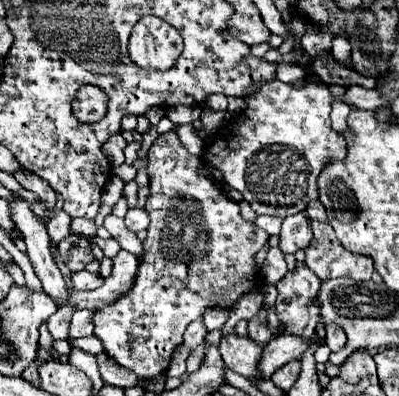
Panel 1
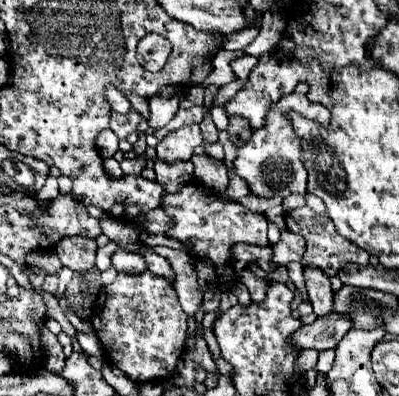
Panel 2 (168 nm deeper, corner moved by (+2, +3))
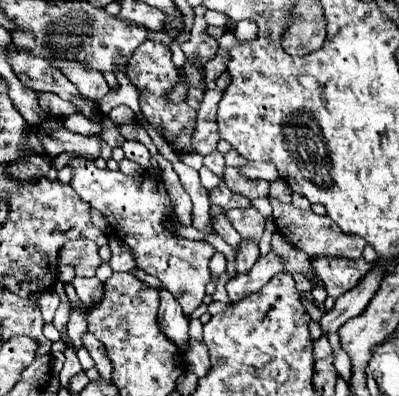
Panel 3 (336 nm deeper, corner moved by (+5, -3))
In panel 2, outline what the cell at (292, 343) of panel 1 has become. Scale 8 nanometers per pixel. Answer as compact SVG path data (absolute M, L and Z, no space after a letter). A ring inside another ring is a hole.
M331 312L325 318L317 318L309 326L301 326L291 336L291 348L297 348L297 350L313 348L317 352L335 348L339 340L349 332L349 328L351 328L351 320L347 316L339 316Z

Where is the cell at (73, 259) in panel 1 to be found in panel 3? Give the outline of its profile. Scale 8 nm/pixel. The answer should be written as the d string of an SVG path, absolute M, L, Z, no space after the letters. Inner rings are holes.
M68 240L60 248L58 264L72 266L76 276L94 276L102 260L98 256L98 246L92 240Z

